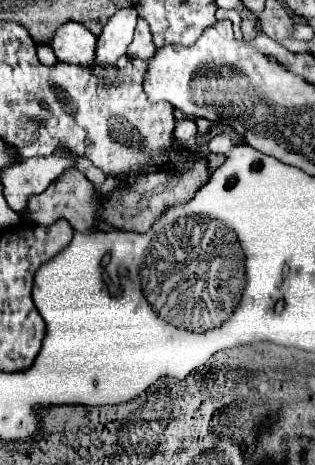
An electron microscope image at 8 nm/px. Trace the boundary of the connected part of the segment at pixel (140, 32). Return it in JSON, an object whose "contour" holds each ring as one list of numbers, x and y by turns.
{"contour":[[138,18,136,32,134,32,134,40,132,40,132,44,128,46,128,56,130,56,130,58,150,60,154,54,156,54,156,46,152,44,150,28,148,28,148,24,146,24,142,18]]}

